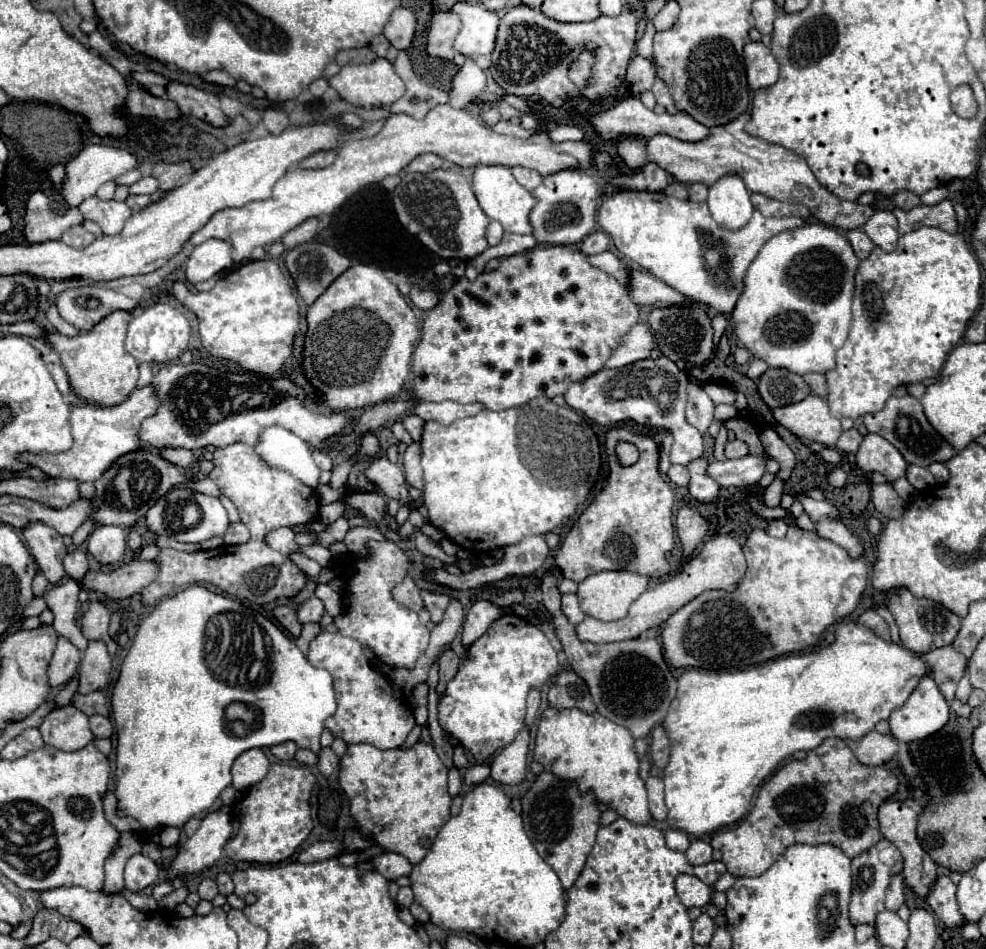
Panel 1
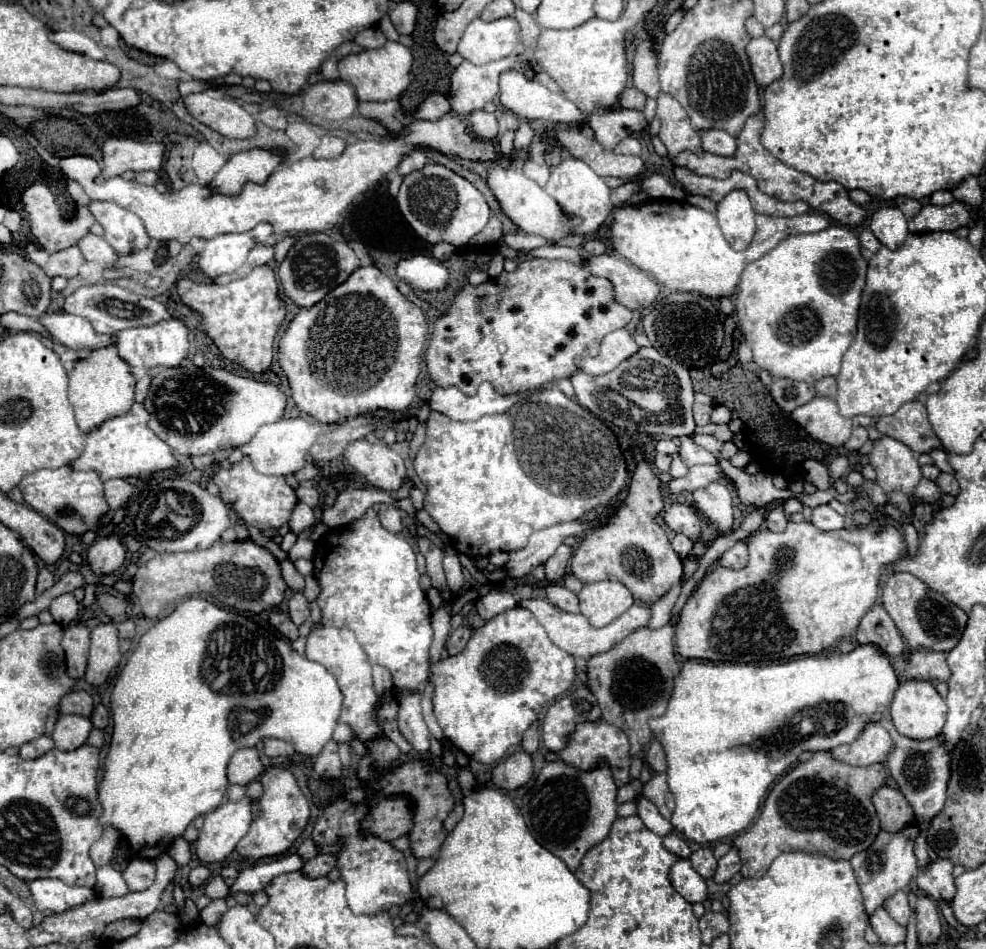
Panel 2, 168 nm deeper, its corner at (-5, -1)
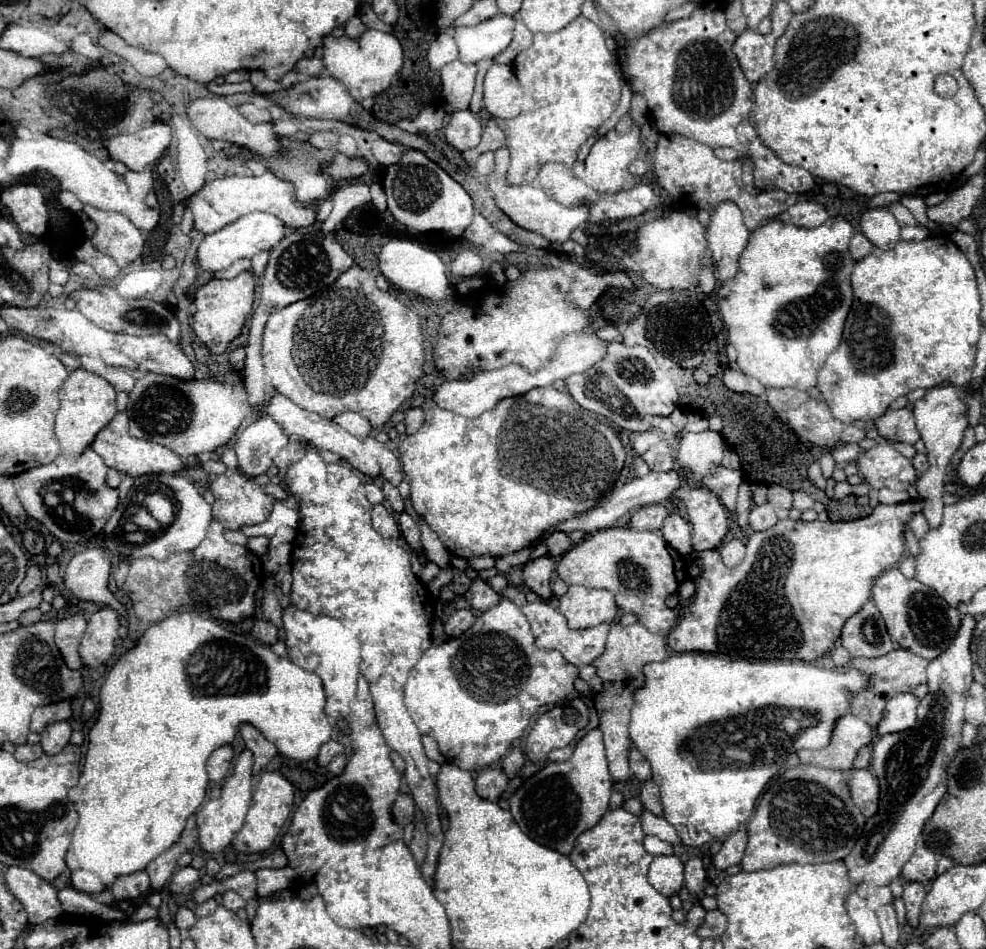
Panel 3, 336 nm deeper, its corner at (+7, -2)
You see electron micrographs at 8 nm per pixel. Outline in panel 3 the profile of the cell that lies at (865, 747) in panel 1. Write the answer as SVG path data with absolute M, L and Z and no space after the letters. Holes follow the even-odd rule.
M845 715L837 721L833 739L825 749L819 751L797 751L801 763L813 763L819 767L849 771L861 749L869 747L875 739L875 731L863 719Z

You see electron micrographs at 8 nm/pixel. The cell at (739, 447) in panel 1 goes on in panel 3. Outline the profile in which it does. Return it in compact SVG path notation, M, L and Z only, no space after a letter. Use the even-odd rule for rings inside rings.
M715 431L685 433L679 447L679 459L697 479L701 479L721 463L723 451L725 443Z

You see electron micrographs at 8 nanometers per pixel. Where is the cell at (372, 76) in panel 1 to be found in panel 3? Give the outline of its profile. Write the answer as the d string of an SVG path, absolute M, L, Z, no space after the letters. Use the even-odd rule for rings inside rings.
M369 29L365 35L361 35L359 39L347 39L347 37L329 37L325 39L325 55L323 55L323 65L327 69L327 73L339 81L343 81L349 89L349 93L353 95L355 101L363 101L369 97L375 97L379 93L383 93L391 81L393 75L401 69L403 65L403 51L401 51L401 43L387 33Z

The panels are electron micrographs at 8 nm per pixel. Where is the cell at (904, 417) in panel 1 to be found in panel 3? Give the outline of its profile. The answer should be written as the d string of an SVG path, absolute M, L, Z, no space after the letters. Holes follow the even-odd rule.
M909 407L887 409L879 419L875 419L875 429L881 437L891 443L903 441L915 445L919 441L919 431L915 429L915 417Z

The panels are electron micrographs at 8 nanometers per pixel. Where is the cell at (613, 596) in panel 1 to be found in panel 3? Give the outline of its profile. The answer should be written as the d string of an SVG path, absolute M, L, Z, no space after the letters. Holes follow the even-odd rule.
M571 585L569 591L559 597L559 605L571 629L589 629L603 621L613 621L617 615L615 595L611 591L583 585Z

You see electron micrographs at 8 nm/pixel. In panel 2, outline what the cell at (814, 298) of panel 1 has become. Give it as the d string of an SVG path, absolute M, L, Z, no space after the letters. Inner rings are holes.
M841 224L815 234L793 234L783 238L763 258L751 262L735 292L735 318L753 352L753 362L773 378L789 378L813 384L825 376L837 376L841 358L857 332L857 312L865 286L867 260L861 256L857 234Z

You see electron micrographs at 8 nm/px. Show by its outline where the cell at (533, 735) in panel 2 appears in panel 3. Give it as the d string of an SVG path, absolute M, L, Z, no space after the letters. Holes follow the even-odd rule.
M515 747L515 749L511 749L511 751L507 753L507 757L503 759L503 769L505 769L509 775L515 775L515 773L521 769L523 761L525 761L525 755L523 755L521 747Z

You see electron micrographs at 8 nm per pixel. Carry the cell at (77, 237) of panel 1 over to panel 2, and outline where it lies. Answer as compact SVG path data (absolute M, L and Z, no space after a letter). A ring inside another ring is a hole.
M91 232L85 238L81 238L81 242L77 242L77 246L87 260L91 260L103 268L113 268L119 260L119 254L101 236L95 236Z

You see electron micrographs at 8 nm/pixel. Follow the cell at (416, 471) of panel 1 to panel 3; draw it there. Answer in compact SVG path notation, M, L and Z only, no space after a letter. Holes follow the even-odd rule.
M409 409L407 417L405 417L405 425L407 425L407 435L413 435L423 425L423 411L421 409Z

